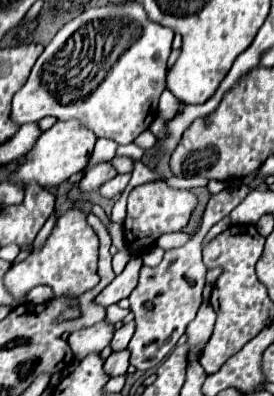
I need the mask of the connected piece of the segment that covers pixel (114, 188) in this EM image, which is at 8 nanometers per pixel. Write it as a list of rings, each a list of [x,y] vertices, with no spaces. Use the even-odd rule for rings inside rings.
[[[118,173],[114,179],[106,181],[106,185],[100,187],[100,195],[106,199],[114,199],[118,195],[122,195],[122,191],[128,187],[130,183],[130,173]]]

